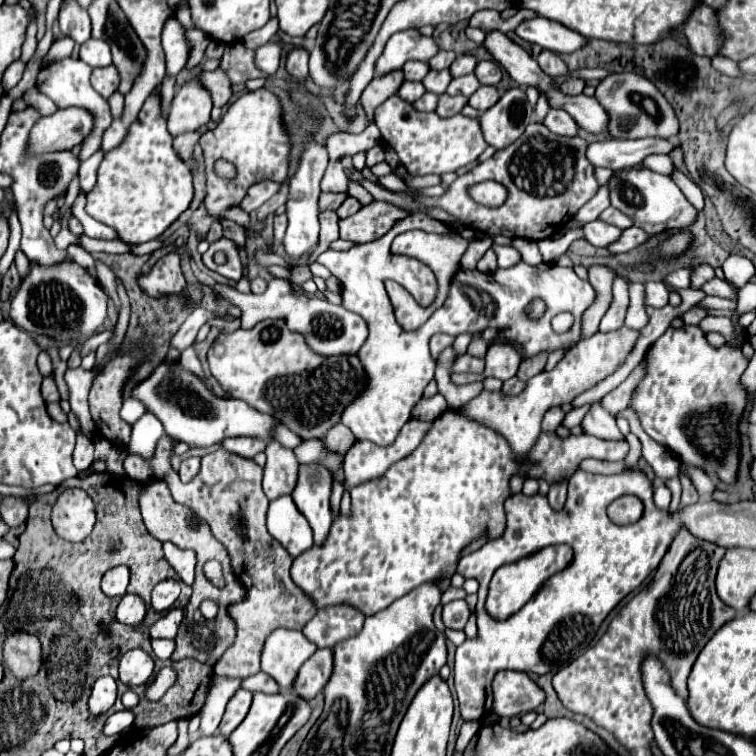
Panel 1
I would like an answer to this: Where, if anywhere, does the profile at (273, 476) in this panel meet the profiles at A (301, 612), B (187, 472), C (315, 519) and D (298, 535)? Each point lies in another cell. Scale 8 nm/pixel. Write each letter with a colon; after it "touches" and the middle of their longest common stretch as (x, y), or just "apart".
A: touches (262, 487)
B: apart
C: touches (297, 479)
D: touches (281, 496)

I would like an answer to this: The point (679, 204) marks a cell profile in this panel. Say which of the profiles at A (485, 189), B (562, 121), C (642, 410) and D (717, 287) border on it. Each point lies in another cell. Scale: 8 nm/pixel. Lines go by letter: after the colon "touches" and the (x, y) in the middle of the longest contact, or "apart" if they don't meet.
A: apart
B: apart
C: apart
D: apart

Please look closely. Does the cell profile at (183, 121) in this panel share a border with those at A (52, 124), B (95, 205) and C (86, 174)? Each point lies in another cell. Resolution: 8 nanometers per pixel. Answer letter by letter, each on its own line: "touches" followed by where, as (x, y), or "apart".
A: apart
B: touches (168, 128)
C: apart

